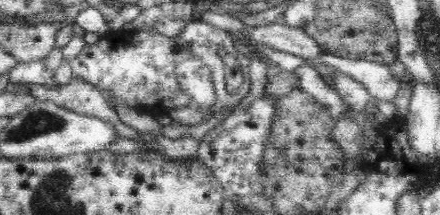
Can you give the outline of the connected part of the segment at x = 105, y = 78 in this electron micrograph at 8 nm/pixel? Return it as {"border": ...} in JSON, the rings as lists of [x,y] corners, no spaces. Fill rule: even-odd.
{"border":[[[201,20],[188,22],[174,37],[163,35],[159,31],[130,32],[115,28],[105,33],[94,44],[87,44],[81,50],[81,54],[77,54],[70,63],[73,79],[83,79],[98,88],[115,112],[119,106],[130,106],[137,114],[155,117],[159,112],[169,112],[190,105],[191,95],[182,92],[181,85],[175,77],[175,70],[183,61],[193,57],[203,61],[212,71],[212,82],[216,92],[214,103],[200,108],[200,119],[194,125],[207,126],[207,130],[213,130],[216,126],[221,126],[231,116],[231,112],[239,107],[239,101],[251,87],[250,59],[237,51],[231,33],[227,31]],[[219,50],[233,54],[241,64],[239,72],[244,80],[234,94],[230,94],[225,88],[227,74],[224,74],[223,62],[216,53]]]}

